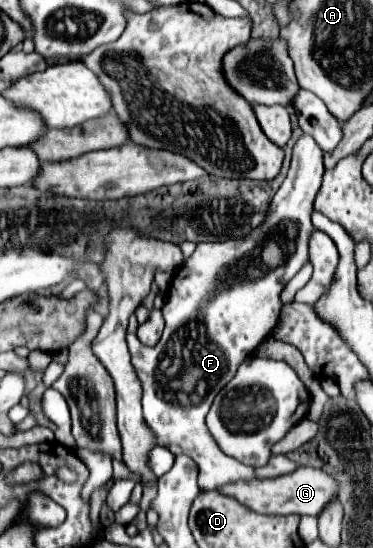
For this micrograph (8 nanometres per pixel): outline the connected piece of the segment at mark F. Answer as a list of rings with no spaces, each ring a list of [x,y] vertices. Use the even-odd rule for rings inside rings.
[[[302,134],[293,147],[290,162],[290,170],[274,194],[266,220],[254,228],[248,236],[228,240],[228,242],[204,242],[198,244],[194,254],[186,260],[186,268],[182,268],[170,286],[166,304],[161,309],[166,320],[166,328],[162,334],[162,340],[158,344],[168,344],[166,348],[148,348],[142,346],[136,338],[136,334],[126,334],[128,350],[132,356],[132,366],[136,368],[136,374],[142,382],[142,408],[144,408],[144,422],[148,428],[156,434],[156,444],[168,448],[172,454],[186,452],[194,458],[194,462],[200,468],[198,486],[202,490],[216,490],[220,486],[232,484],[232,482],[250,482],[256,480],[254,468],[226,456],[220,452],[218,444],[210,436],[206,428],[206,414],[210,410],[210,404],[214,396],[230,382],[238,366],[246,356],[250,356],[256,346],[268,336],[268,332],[274,328],[280,316],[280,294],[284,286],[290,282],[290,278],[308,262],[308,242],[314,232],[314,226],[310,222],[310,214],[314,210],[314,198],[322,184],[322,148],[314,142],[314,138]],[[180,344],[192,344],[192,348],[186,352],[170,352],[172,346]]]

